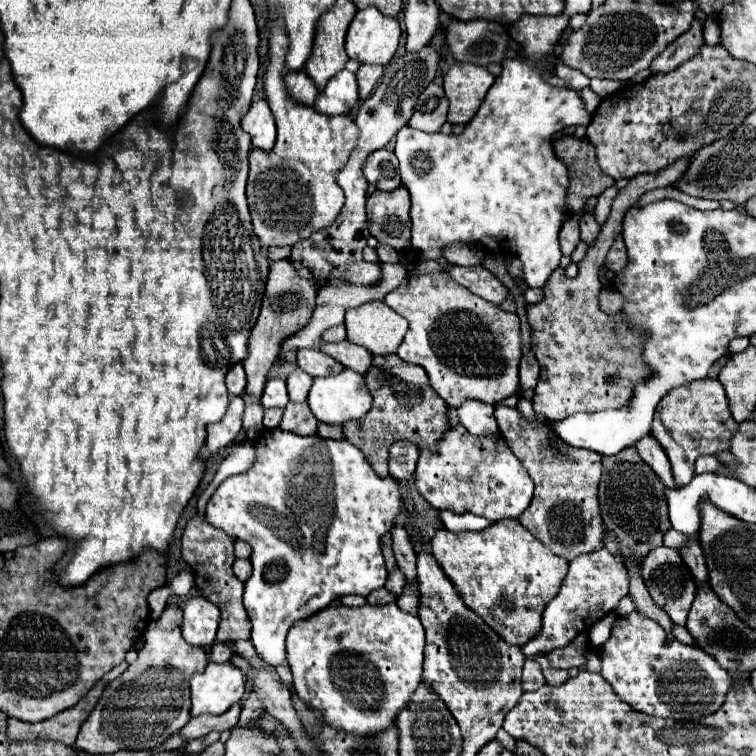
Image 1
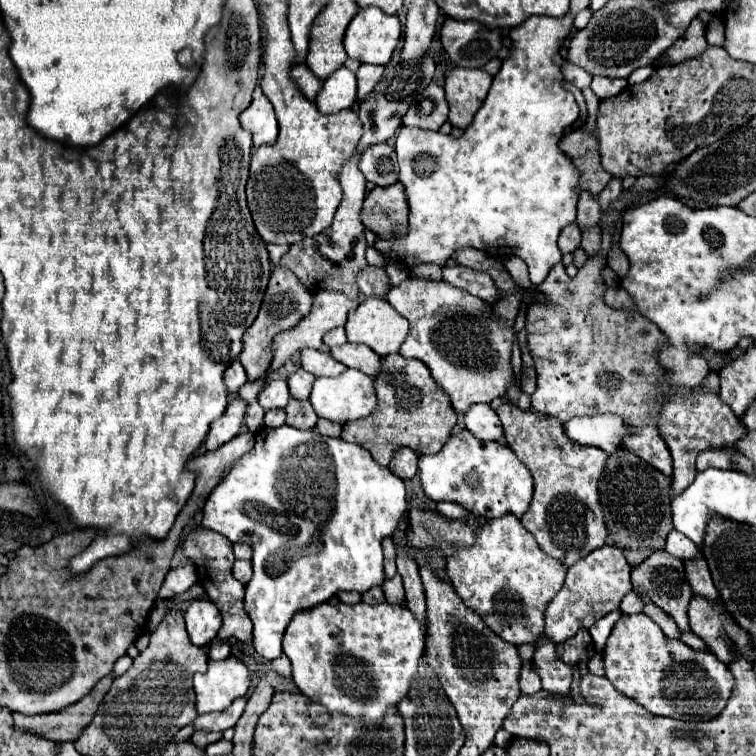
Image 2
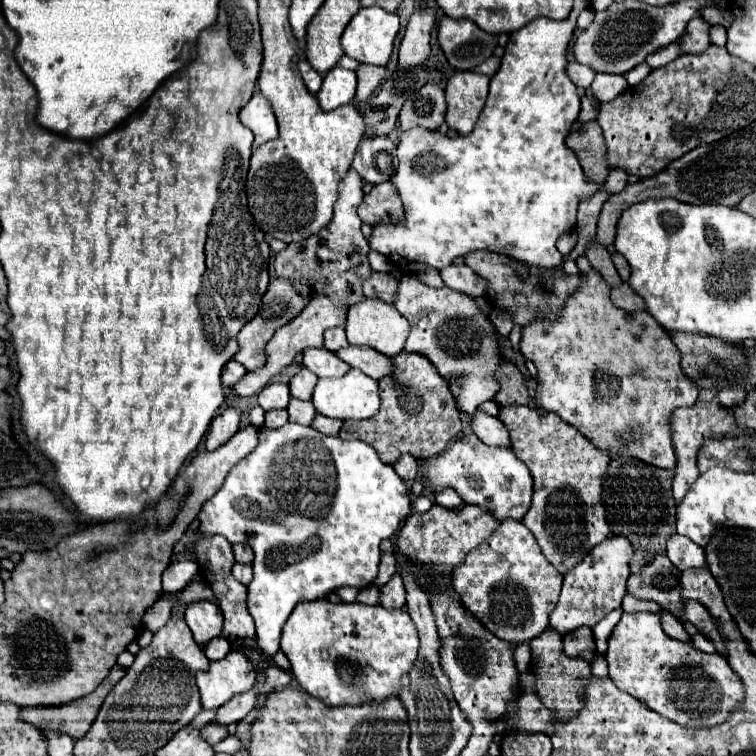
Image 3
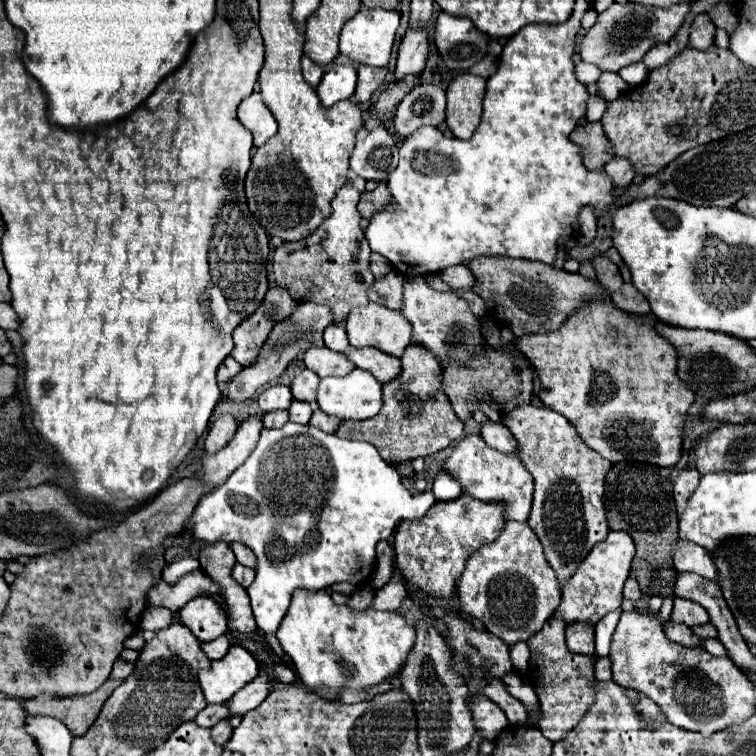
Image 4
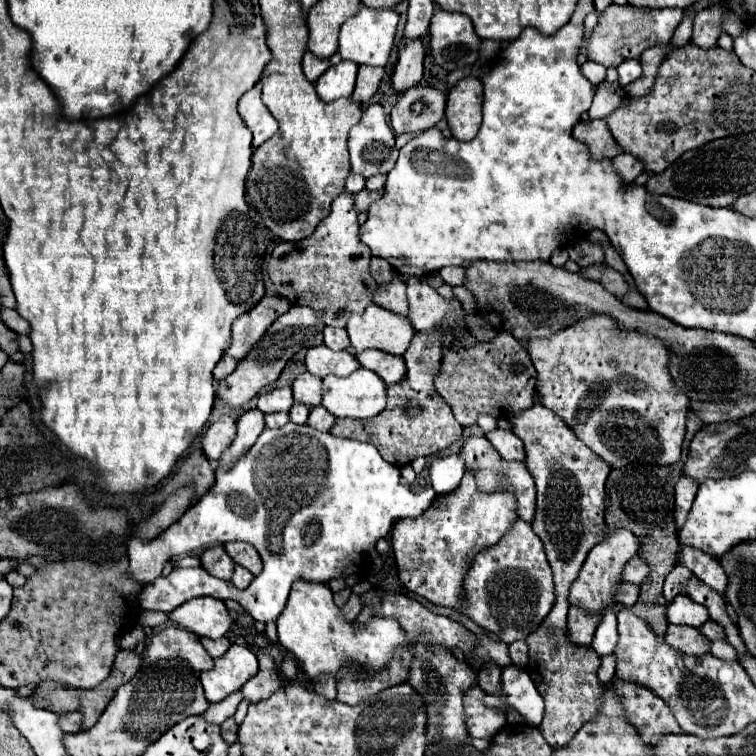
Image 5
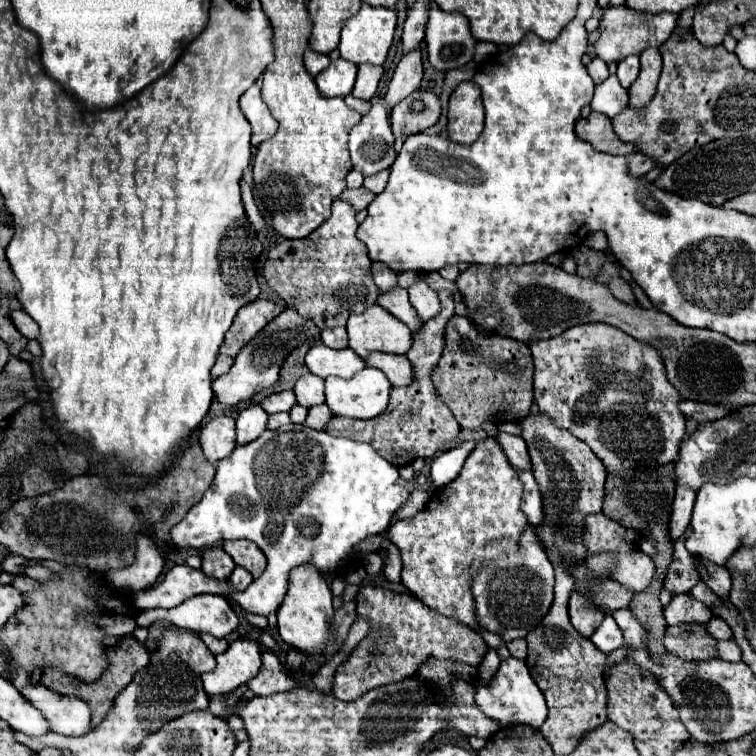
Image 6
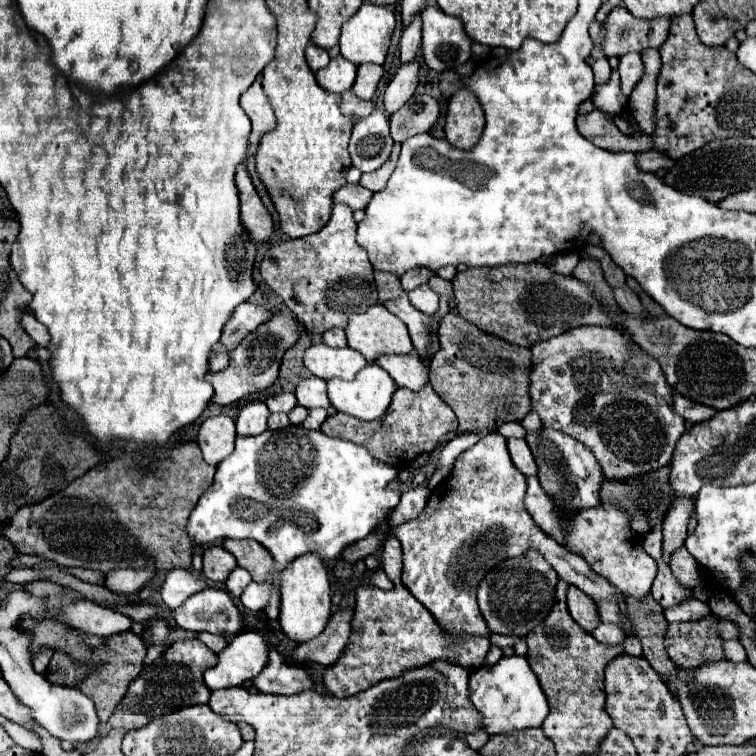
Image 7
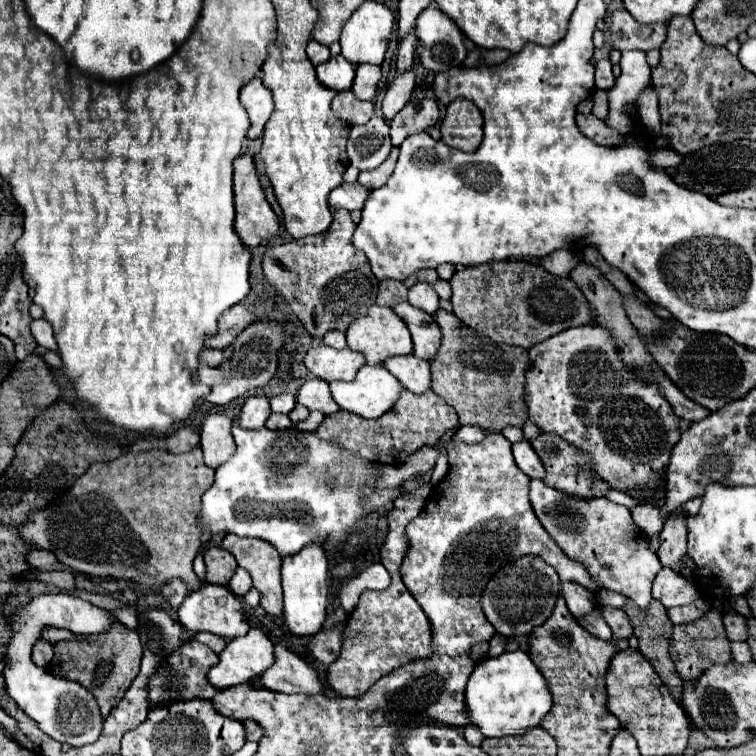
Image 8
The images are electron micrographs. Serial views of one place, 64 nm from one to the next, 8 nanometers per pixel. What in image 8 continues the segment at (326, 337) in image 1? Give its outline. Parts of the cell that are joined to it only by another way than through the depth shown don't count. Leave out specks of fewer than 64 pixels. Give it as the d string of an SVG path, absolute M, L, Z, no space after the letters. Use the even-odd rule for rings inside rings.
M332 330L324 336L324 342L332 348L346 348L346 334L338 332L338 330Z

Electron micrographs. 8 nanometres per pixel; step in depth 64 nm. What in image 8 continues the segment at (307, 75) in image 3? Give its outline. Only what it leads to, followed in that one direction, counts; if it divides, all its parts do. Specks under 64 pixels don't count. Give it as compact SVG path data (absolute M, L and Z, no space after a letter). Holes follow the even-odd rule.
M310 40L308 48L306 48L306 54L308 54L308 58L310 58L310 62L312 62L314 66L318 66L318 64L322 64L322 62L328 62L328 58L330 58L328 46L318 44L318 42L314 42L314 40Z

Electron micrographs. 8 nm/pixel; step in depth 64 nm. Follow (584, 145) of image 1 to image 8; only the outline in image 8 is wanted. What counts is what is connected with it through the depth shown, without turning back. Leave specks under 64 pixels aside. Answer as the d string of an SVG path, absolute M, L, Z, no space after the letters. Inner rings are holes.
M578 114L576 124L584 136L588 136L590 140L594 140L600 146L620 146L624 142L622 134L614 132L604 120L596 118L594 114L588 114L588 116Z

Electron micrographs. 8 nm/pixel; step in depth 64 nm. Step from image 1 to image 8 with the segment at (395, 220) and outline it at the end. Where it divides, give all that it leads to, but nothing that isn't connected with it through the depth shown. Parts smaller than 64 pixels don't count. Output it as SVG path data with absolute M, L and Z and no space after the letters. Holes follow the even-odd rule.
M354 182L354 184L340 184L338 188L334 188L328 196L328 202L332 208L348 208L348 210L362 210L364 202L368 200L368 188L364 188L362 184Z

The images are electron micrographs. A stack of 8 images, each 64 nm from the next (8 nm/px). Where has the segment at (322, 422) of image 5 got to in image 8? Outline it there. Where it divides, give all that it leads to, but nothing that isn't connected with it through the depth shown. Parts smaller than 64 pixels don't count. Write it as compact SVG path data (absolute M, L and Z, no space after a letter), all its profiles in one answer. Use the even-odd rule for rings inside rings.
M310 412L310 416L308 416L306 420L302 420L302 422L298 422L296 428L298 428L298 430L304 430L304 432L314 432L314 430L320 426L322 420L324 420L324 414L320 414L320 412Z

